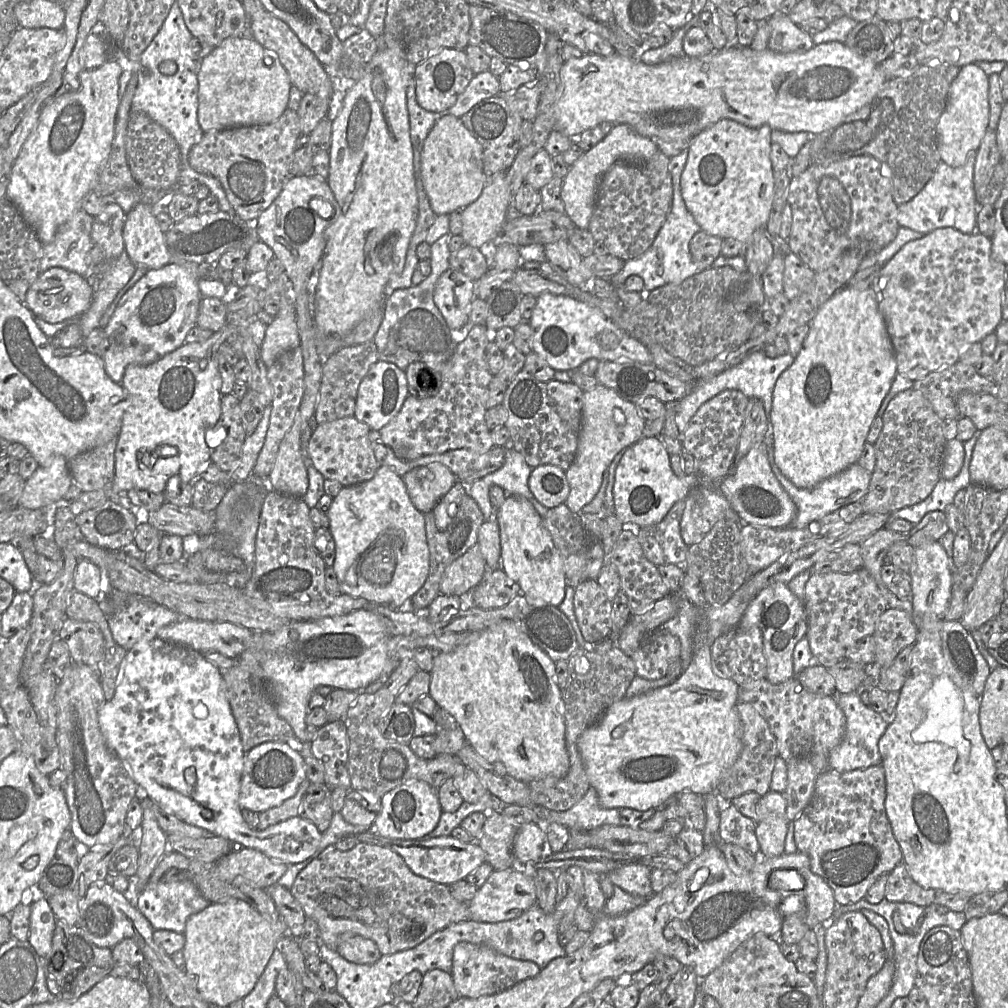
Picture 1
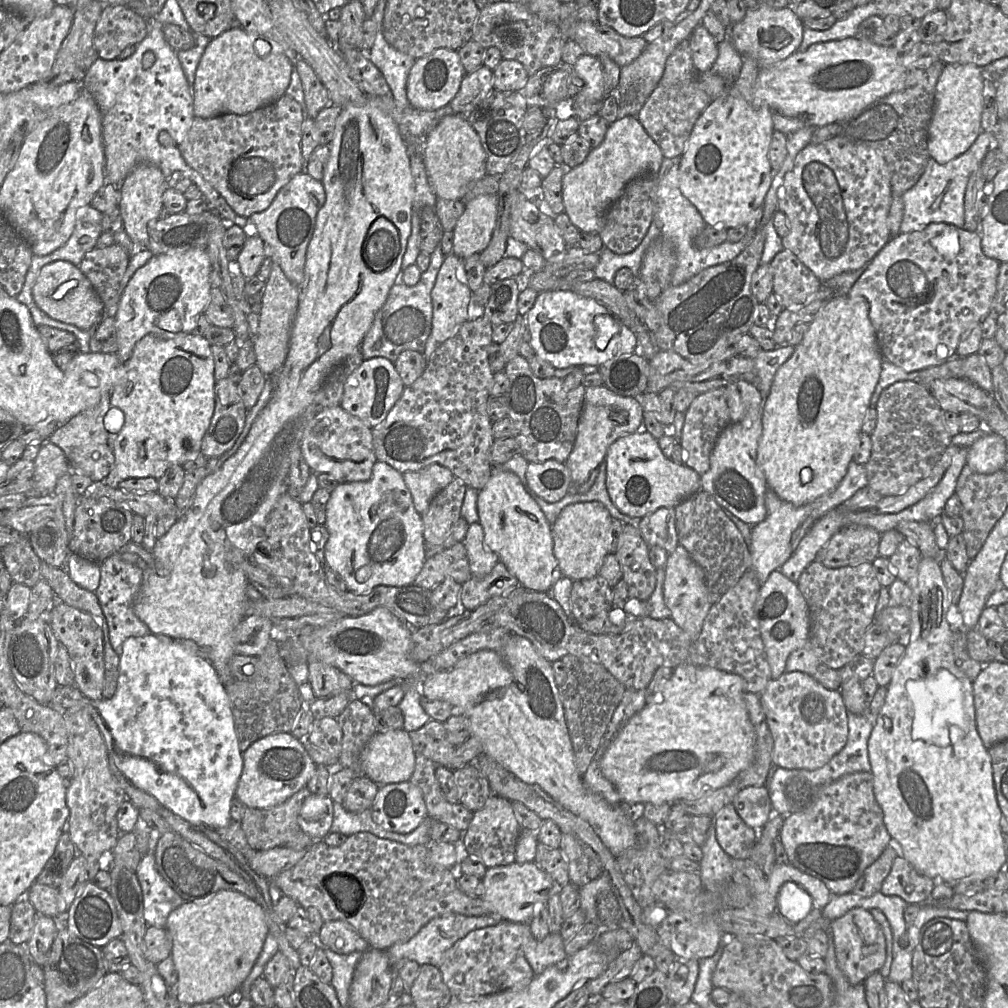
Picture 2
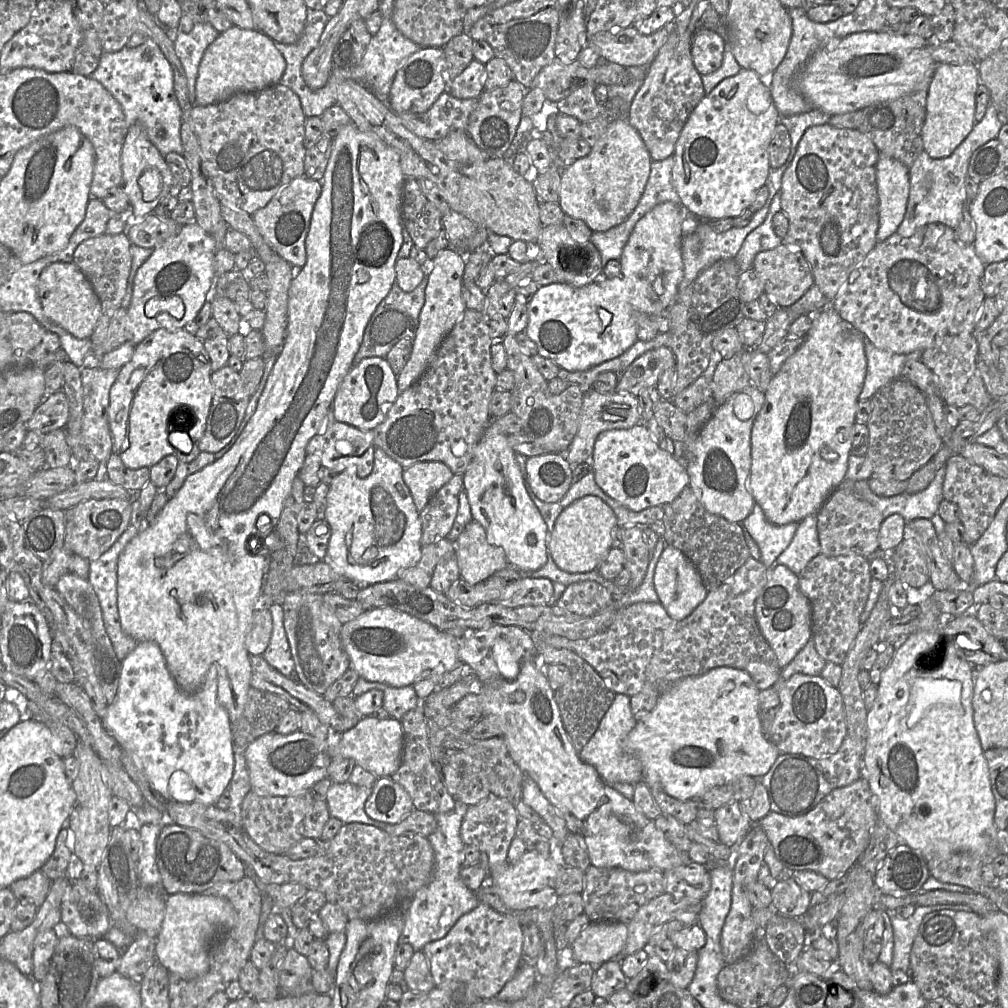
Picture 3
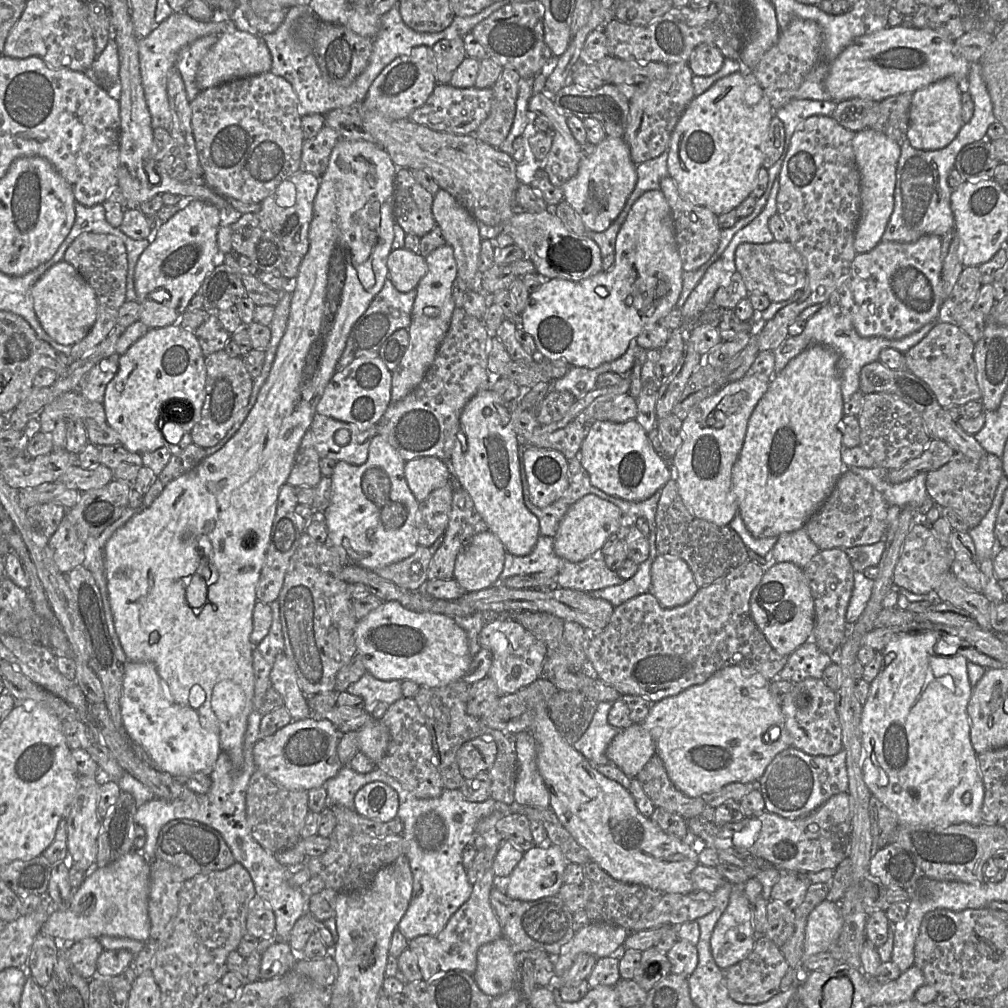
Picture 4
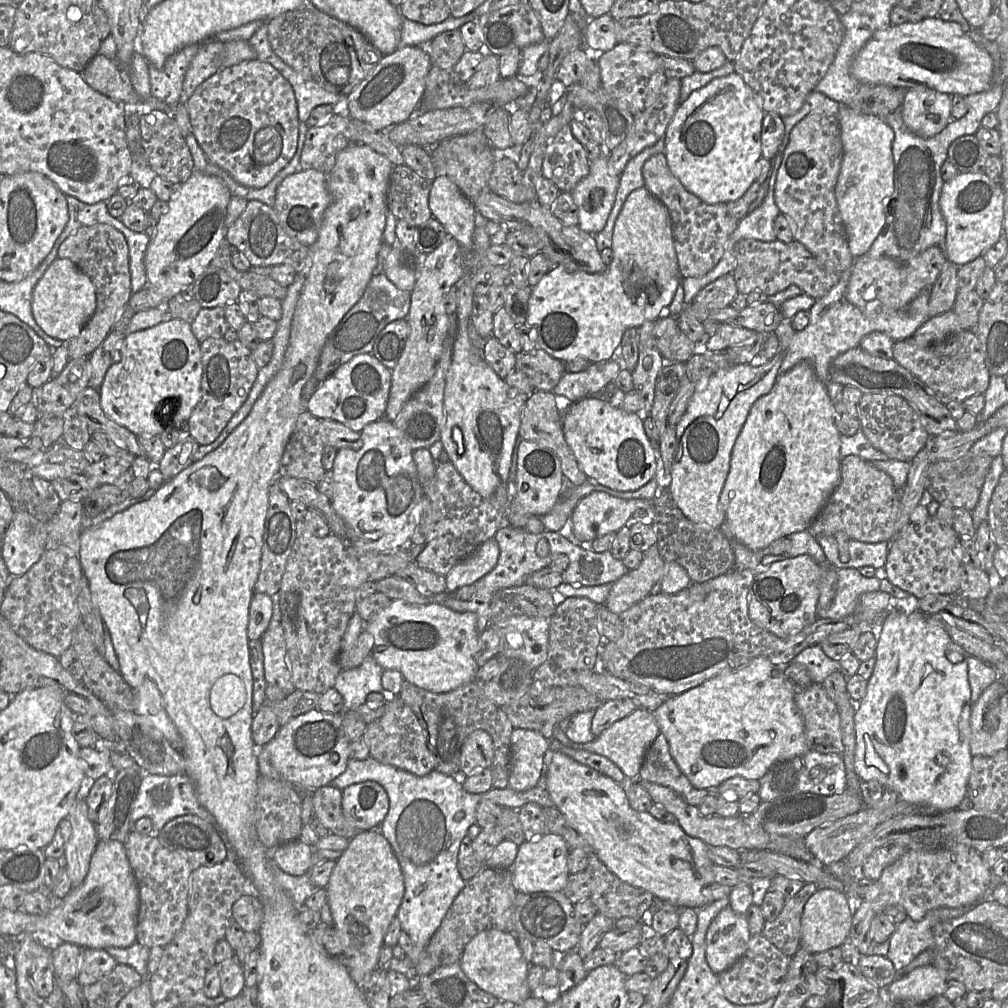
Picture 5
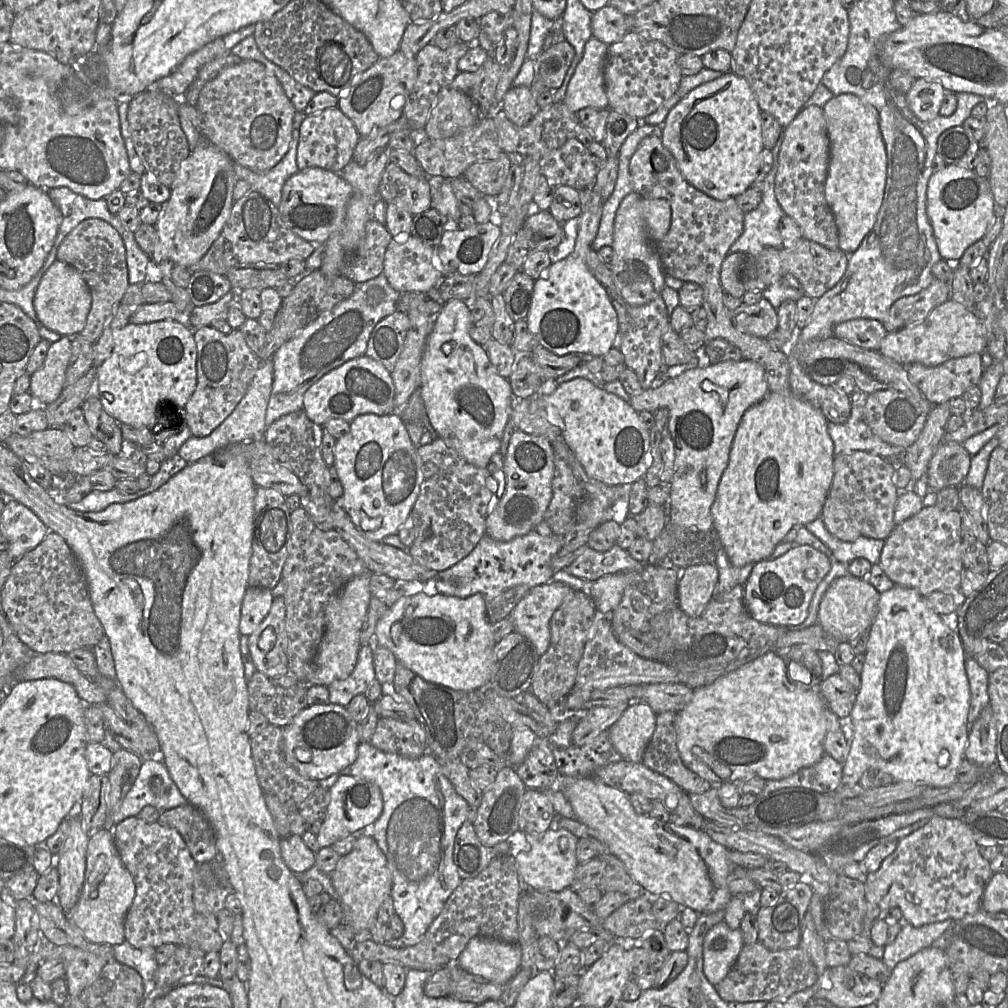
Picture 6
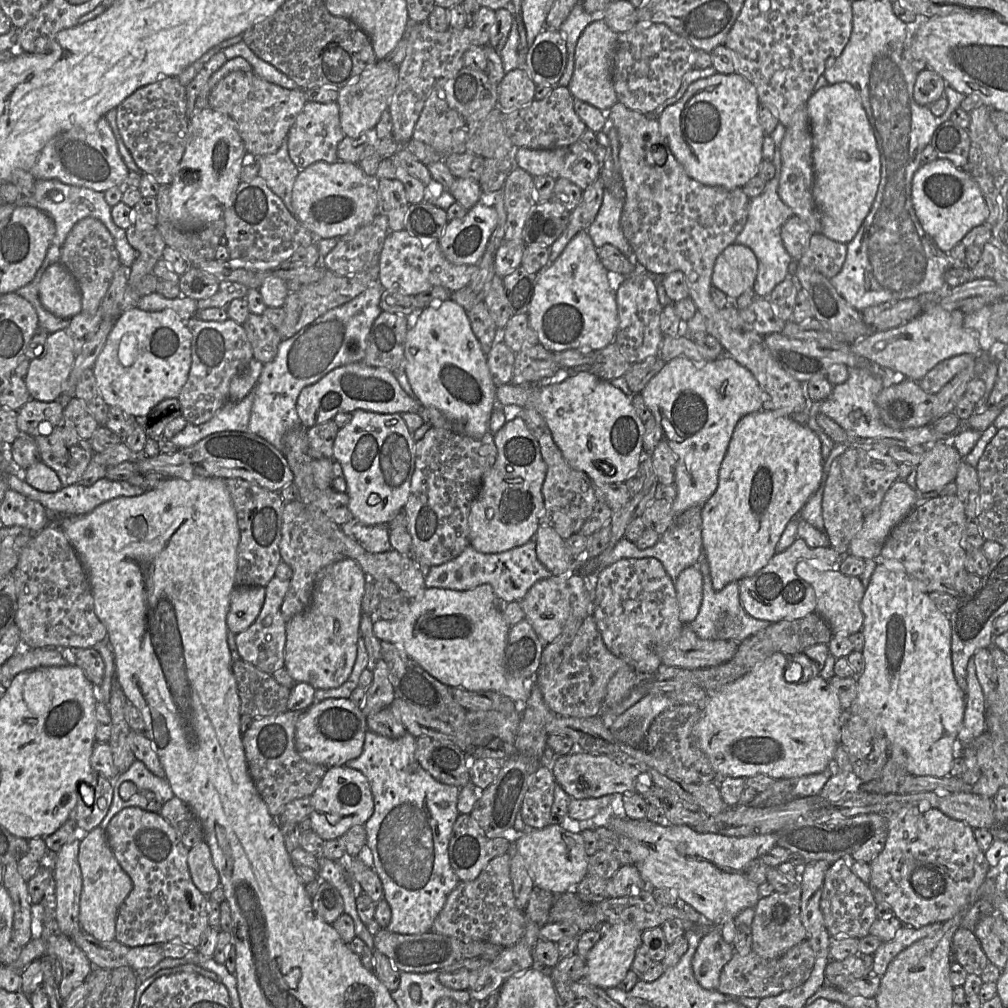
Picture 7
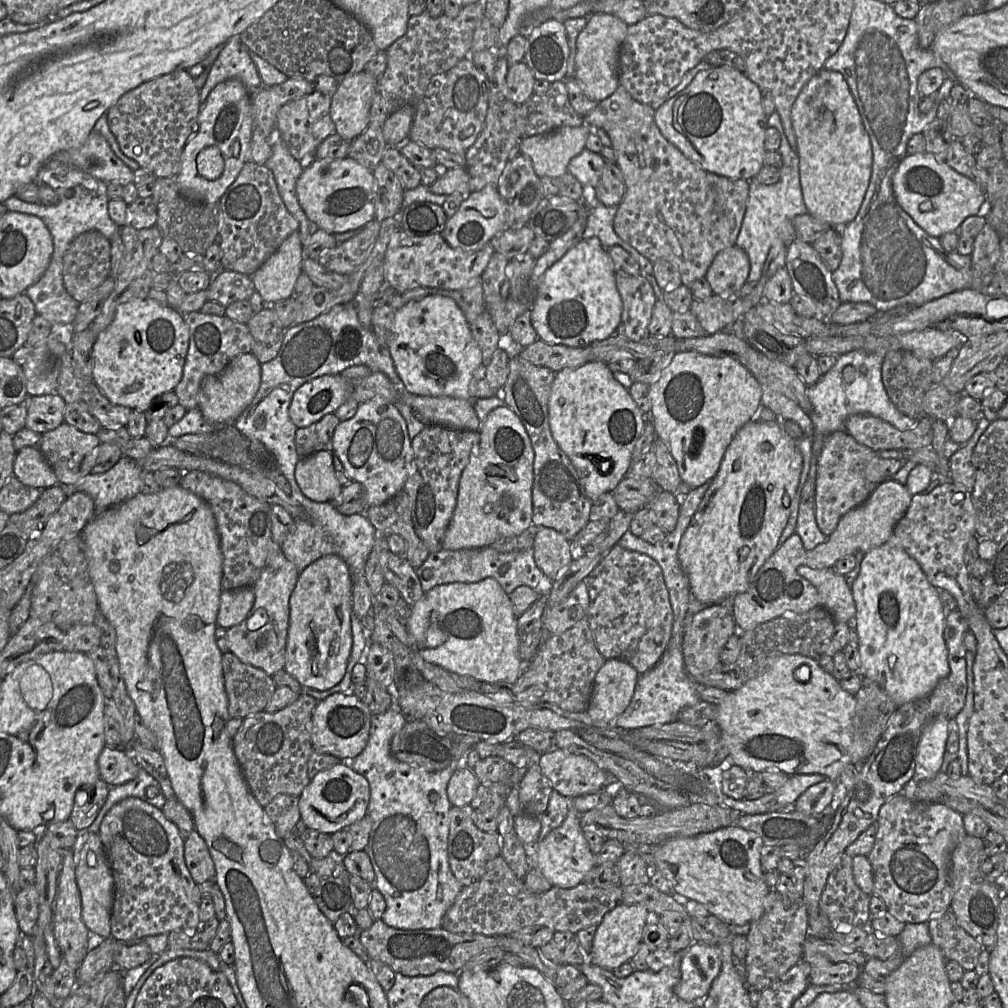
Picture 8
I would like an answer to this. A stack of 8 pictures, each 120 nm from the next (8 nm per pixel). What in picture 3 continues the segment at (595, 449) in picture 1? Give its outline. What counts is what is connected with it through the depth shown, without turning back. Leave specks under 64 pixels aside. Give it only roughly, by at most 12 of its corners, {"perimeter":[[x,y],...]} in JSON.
{"perimeter":[[591,389],[564,454],[592,468],[600,433],[639,423],[637,396]]}

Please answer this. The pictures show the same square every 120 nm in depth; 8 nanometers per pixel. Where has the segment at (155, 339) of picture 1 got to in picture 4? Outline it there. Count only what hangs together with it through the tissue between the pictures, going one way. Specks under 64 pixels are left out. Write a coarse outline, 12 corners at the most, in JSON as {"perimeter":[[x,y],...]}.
{"perimeter":[[198,199],[135,267],[139,320],[178,324],[223,257],[221,212]]}

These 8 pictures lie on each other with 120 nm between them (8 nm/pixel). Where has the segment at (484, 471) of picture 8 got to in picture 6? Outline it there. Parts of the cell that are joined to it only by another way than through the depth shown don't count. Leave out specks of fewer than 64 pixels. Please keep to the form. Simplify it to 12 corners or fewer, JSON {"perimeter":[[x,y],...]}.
{"perimeter":[[516,429],[486,534],[507,542],[544,519],[554,451]]}

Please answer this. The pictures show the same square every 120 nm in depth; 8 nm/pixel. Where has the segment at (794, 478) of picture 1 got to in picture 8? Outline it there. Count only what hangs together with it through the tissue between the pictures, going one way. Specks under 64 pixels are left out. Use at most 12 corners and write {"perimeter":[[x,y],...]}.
{"perimeter":[[777,421],[727,448],[678,549],[691,596],[745,592],[803,458]]}

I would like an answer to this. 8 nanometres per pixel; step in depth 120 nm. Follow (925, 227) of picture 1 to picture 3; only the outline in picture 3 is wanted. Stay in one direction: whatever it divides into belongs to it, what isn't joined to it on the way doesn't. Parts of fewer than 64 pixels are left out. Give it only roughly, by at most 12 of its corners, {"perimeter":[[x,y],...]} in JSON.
{"perimeter":[[997,109],[946,158],[923,151],[909,168],[909,196],[896,233],[927,224],[956,229],[967,204],[973,152],[997,139]]}

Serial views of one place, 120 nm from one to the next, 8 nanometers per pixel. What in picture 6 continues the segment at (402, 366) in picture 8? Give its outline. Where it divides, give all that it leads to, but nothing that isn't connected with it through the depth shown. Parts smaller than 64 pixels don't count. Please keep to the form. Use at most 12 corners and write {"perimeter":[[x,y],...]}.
{"perimeter":[[434,317],[419,390],[435,433],[487,468],[516,398],[469,334]]}

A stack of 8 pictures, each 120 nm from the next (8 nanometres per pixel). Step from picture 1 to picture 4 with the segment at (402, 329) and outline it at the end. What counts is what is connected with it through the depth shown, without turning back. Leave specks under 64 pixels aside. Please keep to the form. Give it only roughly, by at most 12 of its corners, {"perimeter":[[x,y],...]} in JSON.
{"perimeter":[[387,278],[352,326],[337,370],[378,357],[408,329],[416,288],[399,292]]}

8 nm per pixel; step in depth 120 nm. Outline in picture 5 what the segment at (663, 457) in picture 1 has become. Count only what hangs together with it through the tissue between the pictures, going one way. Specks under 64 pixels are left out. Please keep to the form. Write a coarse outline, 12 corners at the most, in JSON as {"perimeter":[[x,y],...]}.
{"perimeter":[[594,395],[562,413],[589,480],[634,491],[654,478],[643,420]]}

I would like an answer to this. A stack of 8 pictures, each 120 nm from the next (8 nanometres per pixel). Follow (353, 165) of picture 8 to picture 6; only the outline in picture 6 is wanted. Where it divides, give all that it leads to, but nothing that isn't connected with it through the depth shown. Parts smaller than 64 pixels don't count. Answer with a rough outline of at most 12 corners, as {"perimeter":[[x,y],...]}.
{"perimeter":[[310,167],[288,178],[278,209],[314,245],[341,228],[352,186]]}

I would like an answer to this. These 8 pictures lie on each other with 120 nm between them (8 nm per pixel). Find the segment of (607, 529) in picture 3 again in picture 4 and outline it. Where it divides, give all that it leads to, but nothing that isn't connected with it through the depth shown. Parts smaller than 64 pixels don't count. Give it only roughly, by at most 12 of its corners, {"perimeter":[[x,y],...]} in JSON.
{"perimeter":[[595,494],[572,504],[554,551],[581,562],[600,553],[624,515]]}

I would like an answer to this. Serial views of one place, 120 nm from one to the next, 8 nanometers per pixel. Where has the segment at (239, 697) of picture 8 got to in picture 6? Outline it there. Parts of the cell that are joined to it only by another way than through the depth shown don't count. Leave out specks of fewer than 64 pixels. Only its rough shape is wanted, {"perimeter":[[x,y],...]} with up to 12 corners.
{"perimeter":[[256,671],[250,711],[285,728],[308,707],[307,686],[283,688]]}

